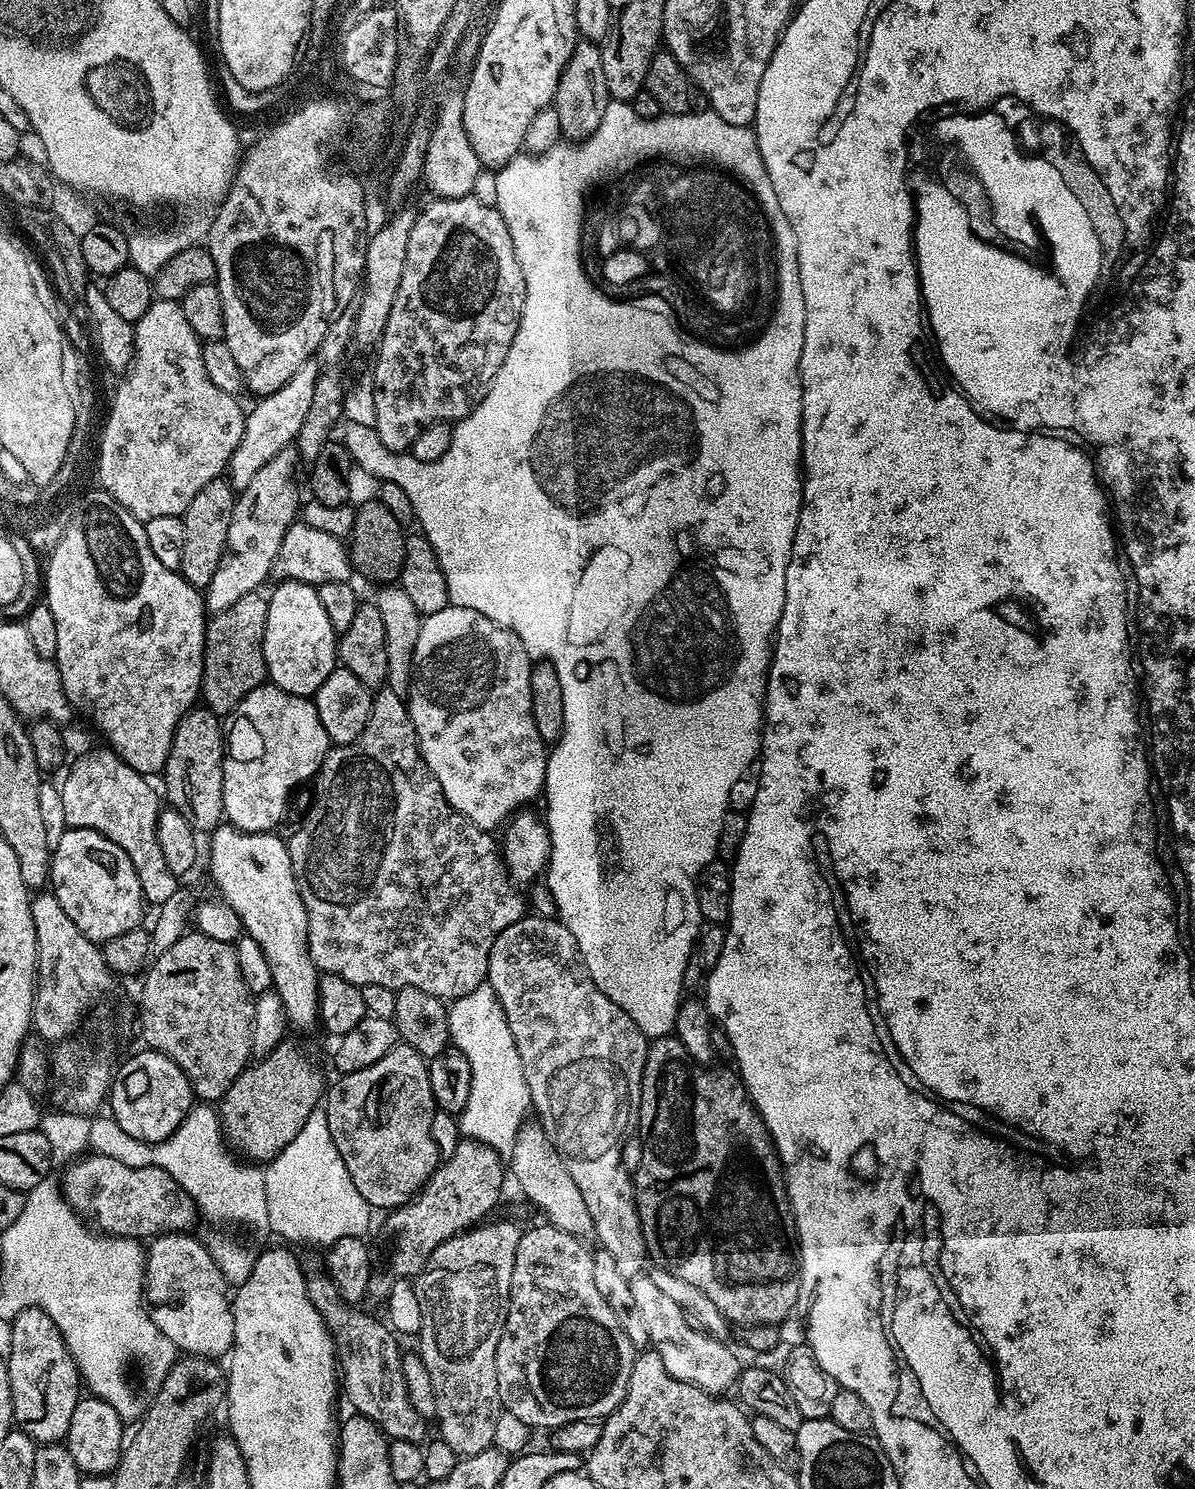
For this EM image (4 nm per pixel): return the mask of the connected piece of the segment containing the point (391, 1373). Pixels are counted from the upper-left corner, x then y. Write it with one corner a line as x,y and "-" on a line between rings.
304,1260
306,1294
318,1310
324,1325
331,1332
338,1349
338,1368
342,1373
342,1392
348,1395
353,1413
370,1418
392,1440
405,1440
420,1444
428,1428
425,1417
410,1406
410,1394
406,1394
406,1382
402,1379
402,1348
396,1345
397,1337
387,1323
375,1320
359,1307
348,1304
338,1294
334,1282
328,1277
328,1269
316,1260

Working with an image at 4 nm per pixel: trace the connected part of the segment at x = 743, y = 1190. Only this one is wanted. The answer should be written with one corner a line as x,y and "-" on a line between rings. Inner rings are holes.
675,1035
658,1036
649,1043
646,1054
646,1066
642,1074
640,1087
640,1115
638,1132
644,1142
642,1162
634,1174
634,1191
636,1209
640,1215
640,1225
648,1254
659,1267
670,1274
682,1278
682,1282
691,1282
698,1290
703,1290
710,1297
710,1302
722,1310
722,1314
733,1325
743,1326
780,1326
780,1323
791,1314
800,1300
802,1285
800,1283
800,1258
796,1238
796,1219
792,1213
792,1204
788,1201
788,1188
784,1185
784,1169
780,1167
780,1156
772,1141
764,1119
753,1106
744,1081
735,1071
727,1072
717,1066
701,1066
688,1057
686,1046
677,1040

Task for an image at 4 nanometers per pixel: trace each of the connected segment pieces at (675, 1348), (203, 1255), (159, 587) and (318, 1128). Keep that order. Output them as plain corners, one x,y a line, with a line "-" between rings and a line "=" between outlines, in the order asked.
641,1274
631,1280
634,1306
638,1306
638,1314
646,1321
646,1334
651,1351
662,1358
662,1366
674,1378
682,1382
690,1382
702,1390
713,1394
724,1394
735,1389
740,1379
742,1363
727,1347
723,1340
715,1340
706,1332
689,1327
684,1311
674,1303
668,1295
654,1286
651,1275
=
166,1232
147,1245
144,1298
154,1326
158,1326
158,1330
162,1330
162,1334
166,1334
181,1353
209,1358
227,1357
231,1353
234,1318
230,1288
212,1253
192,1234
=
95,490
80,504
80,509
71,513
71,520
64,527
62,538
52,549
48,560
48,573
44,576
44,588
48,591
46,602
50,606
50,614
54,614
58,629
58,650
54,661
60,671
61,681
64,684
65,696
71,701
73,709
85,712
92,716
96,728
108,739
107,747
121,756
125,762
136,772
149,778
154,774
163,773
166,766
166,758
170,754
172,739
176,733
178,722
184,713
193,708
193,704
201,699
200,669
202,667
202,637
208,633
209,613
202,610
202,592
190,582
178,578
175,571
169,570
158,562
158,558
152,556
150,542
144,540
144,525
137,522
128,514
120,503
112,499
109,492
=
323,1107
315,1108
310,1118
306,1118
306,1126
298,1130
290,1146
267,1161
263,1174
267,1227
273,1228
282,1239
327,1246
338,1242
338,1238
365,1235
373,1209
368,1200
358,1194
358,1186
354,1186
346,1162
342,1162
342,1154
338,1154
338,1146
334,1146
330,1138
328,1114

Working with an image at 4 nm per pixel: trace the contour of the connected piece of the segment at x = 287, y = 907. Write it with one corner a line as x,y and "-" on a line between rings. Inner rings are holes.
221,826
211,833
212,857
208,864
212,867
212,880
220,887
219,895
238,914
244,923
244,932
258,946
262,946
262,954
266,954
266,962
270,962
272,988
282,998
284,1017
289,1025
295,1028
316,1028
320,1011
318,1010
318,986
321,973
310,958
308,945
308,915
306,906
300,897
300,891
294,878
294,870
290,862
287,843
279,840
272,832
243,832
231,826

